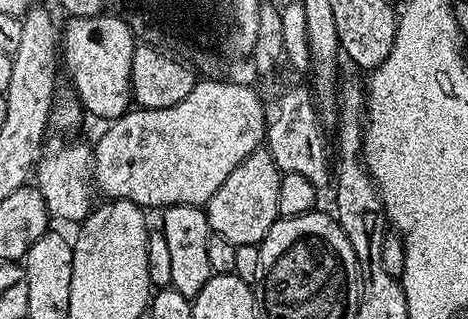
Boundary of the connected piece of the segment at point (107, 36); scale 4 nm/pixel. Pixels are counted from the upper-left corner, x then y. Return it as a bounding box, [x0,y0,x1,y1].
[60,16,136,123]

